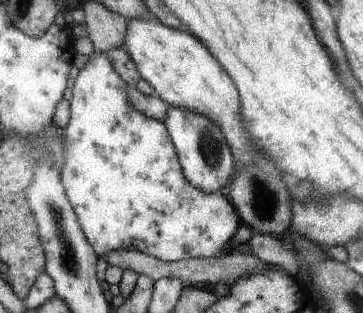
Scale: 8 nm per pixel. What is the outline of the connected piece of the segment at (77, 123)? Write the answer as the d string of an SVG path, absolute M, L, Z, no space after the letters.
M93 51L73 81L70 119L65 135L65 163L60 178L69 203L81 226L85 239L97 257L109 251L129 249L145 253L166 262L189 258L218 258L225 251L251 254L249 244L229 250L231 239L241 226L236 209L221 193L205 193L193 187L179 163L177 151L167 127L137 111L127 99L127 83L115 73L107 51Z

